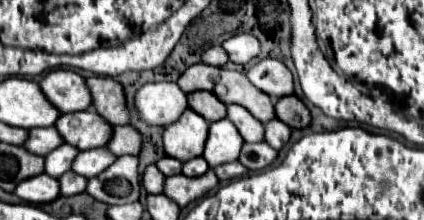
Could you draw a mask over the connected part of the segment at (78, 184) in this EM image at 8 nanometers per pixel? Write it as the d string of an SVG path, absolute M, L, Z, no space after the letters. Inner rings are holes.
M67 171L63 177L59 177L59 183L61 183L61 195L69 197L69 195L79 195L87 189L87 177L81 177L73 171Z

